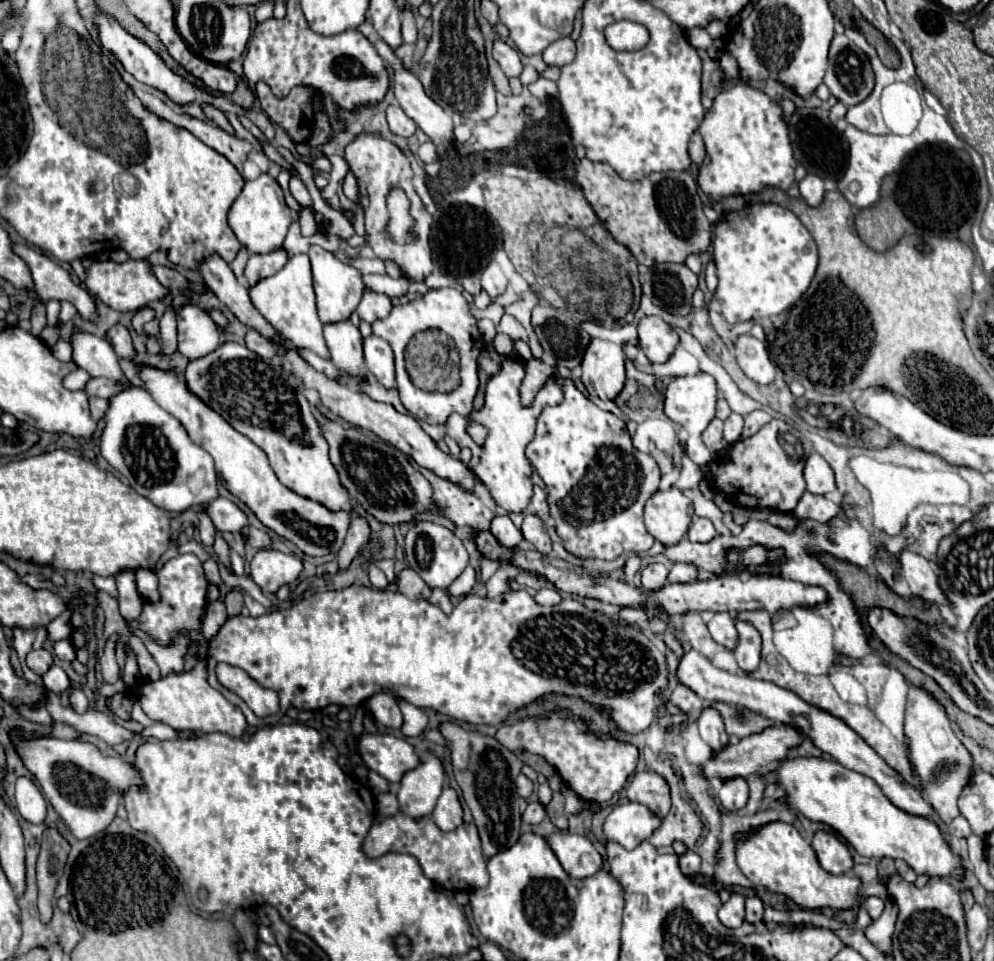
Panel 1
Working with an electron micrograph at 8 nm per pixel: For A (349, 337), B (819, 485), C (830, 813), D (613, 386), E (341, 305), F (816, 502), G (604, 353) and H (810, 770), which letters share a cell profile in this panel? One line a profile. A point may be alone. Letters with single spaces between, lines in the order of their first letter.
A
B
C H
D G
E
F

